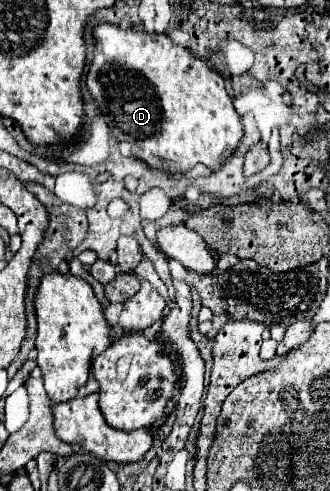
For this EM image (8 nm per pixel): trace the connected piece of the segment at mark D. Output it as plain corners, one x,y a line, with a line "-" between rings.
109,22
97,24
93,38
95,52
87,72
87,88
113,136
119,142
129,142
133,156
159,170
185,174
195,164
217,170
223,160
235,152
243,136
241,118
233,108
233,98
225,90
225,80
219,72
211,70
205,60
193,56
187,48
177,46
167,34
149,34
135,28
121,30
117,24

